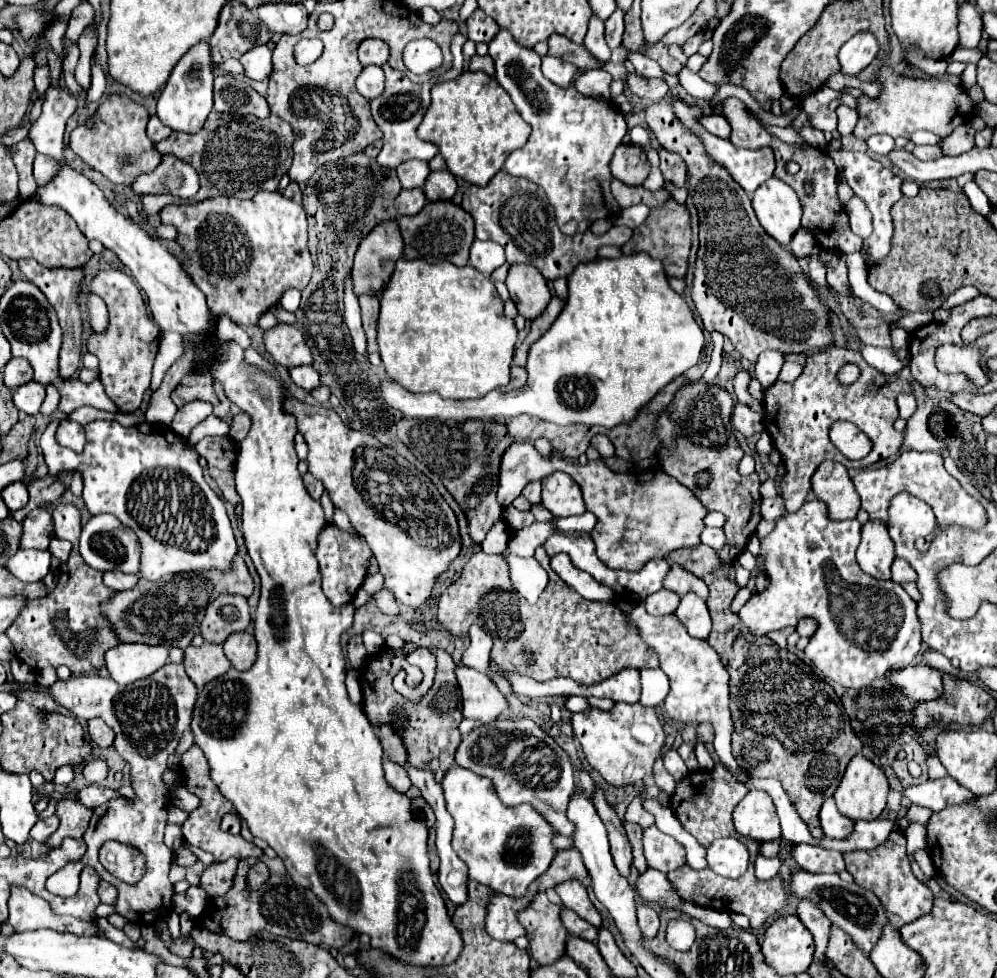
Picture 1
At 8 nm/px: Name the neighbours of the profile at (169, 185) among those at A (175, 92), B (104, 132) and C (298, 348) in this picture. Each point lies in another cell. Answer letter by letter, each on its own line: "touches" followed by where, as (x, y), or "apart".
A: apart
B: touches (147, 172)
C: apart

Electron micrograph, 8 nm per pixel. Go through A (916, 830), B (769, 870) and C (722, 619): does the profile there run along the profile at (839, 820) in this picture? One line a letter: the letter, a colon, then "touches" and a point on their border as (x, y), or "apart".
A: apart
B: apart
C: touches (819, 813)

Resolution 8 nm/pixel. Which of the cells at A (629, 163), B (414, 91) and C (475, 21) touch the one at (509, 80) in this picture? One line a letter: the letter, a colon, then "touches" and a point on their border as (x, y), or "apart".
A: touches (611, 159)
B: apart
C: touches (495, 35)

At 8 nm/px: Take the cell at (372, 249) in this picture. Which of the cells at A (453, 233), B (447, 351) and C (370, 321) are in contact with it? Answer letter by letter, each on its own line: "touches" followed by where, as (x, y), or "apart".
A: touches (401, 236)
B: touches (391, 274)
C: touches (368, 293)

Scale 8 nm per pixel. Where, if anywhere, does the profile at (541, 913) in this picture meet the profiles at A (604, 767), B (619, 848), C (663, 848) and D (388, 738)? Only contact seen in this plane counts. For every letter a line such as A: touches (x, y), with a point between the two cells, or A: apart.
A: apart
B: apart
C: apart
D: apart

